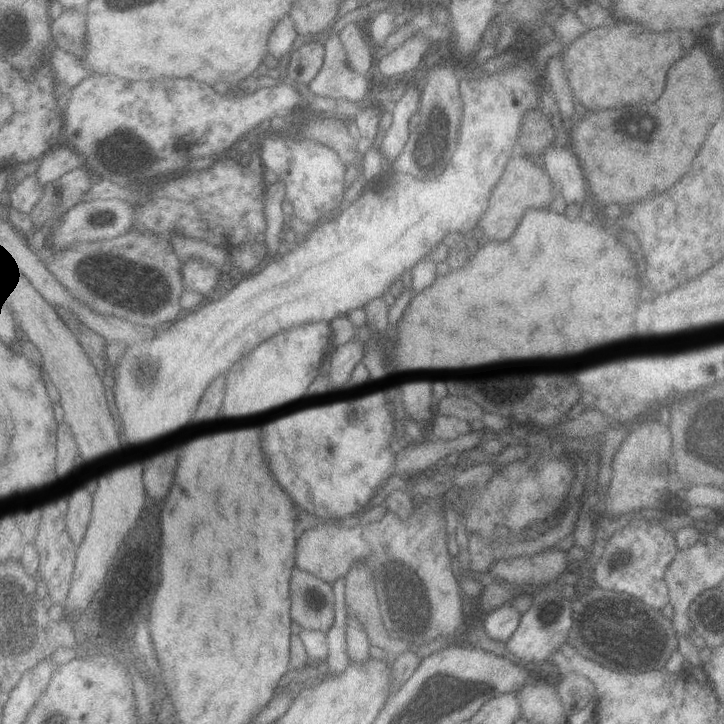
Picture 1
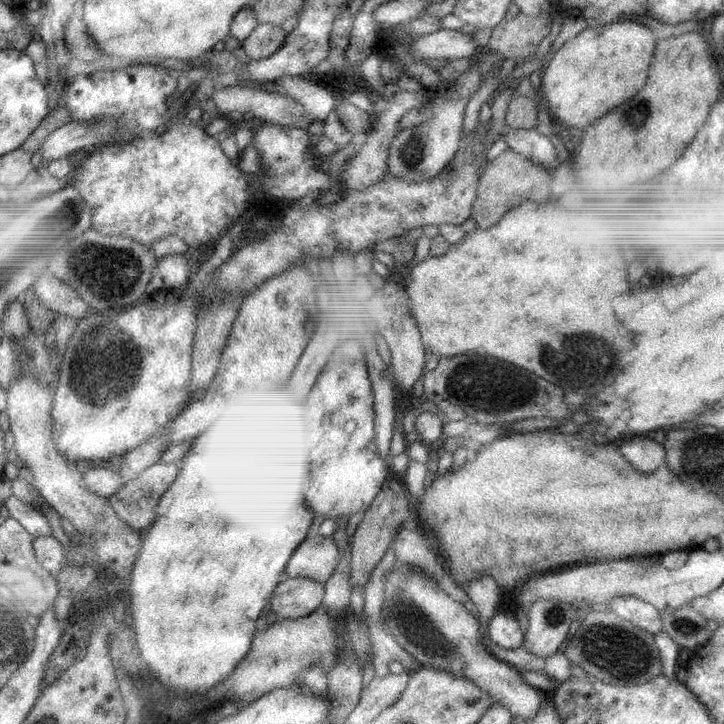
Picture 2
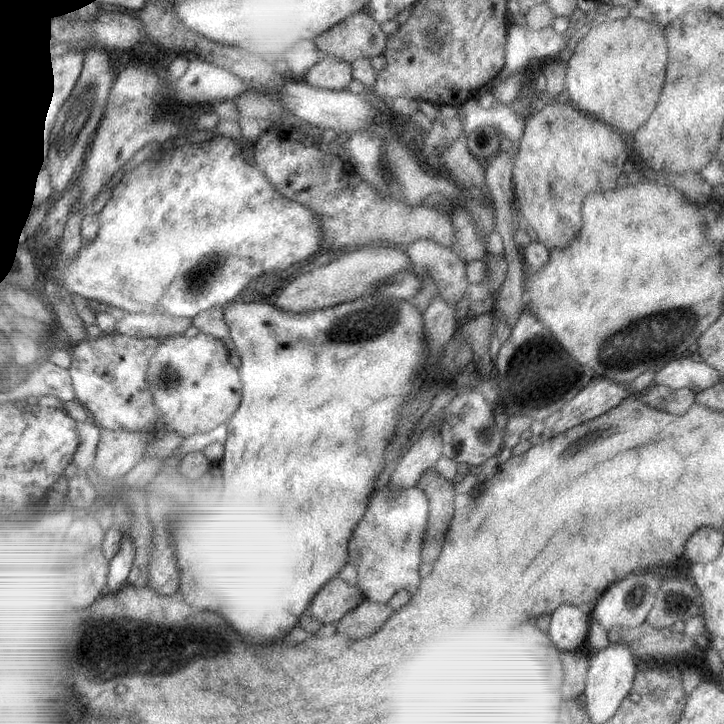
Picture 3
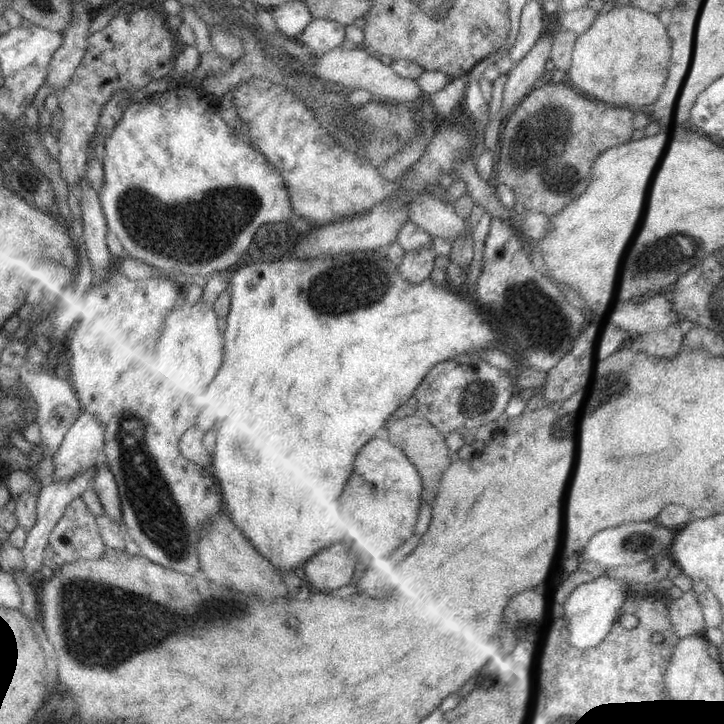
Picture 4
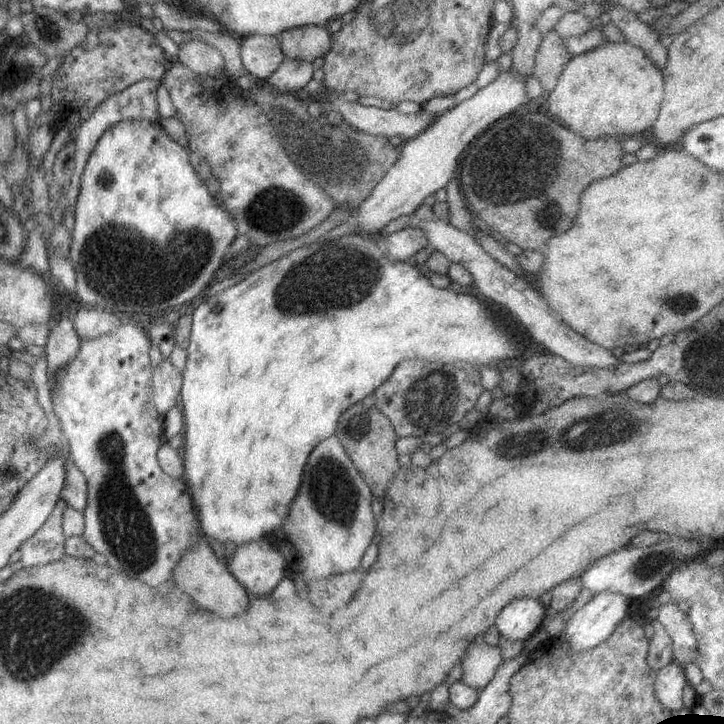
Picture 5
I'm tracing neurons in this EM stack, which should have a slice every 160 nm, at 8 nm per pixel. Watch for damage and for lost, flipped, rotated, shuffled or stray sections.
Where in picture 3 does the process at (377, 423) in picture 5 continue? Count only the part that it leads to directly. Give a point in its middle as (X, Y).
(440, 494)

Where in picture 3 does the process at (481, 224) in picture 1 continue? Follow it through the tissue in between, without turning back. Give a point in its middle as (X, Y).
(557, 157)

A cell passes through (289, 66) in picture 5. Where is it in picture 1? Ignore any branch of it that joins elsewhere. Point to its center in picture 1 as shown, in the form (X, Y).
(307, 60)

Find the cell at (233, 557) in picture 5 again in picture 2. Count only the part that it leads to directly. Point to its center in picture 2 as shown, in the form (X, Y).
(316, 558)

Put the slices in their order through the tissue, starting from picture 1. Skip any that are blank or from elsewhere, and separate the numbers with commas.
1, 2, 3, 4, 5

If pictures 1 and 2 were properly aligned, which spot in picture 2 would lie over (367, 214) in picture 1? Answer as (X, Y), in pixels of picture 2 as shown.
(337, 191)

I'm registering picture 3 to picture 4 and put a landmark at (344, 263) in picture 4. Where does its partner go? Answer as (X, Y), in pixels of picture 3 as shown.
(372, 293)

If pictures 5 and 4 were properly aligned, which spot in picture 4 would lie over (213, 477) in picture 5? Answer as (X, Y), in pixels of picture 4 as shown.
(258, 471)

